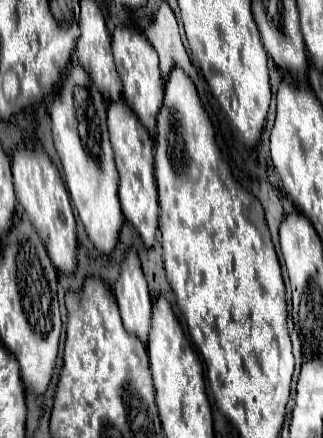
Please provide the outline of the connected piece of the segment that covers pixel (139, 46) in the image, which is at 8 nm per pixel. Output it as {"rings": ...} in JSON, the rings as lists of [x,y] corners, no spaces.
{"rings":[[[118,27],[112,35],[112,51],[116,61],[116,71],[122,79],[122,99],[136,111],[136,117],[140,123],[144,123],[146,131],[150,135],[156,133],[156,115],[162,107],[162,95],[164,95],[164,81],[158,69],[158,55],[154,47],[144,39],[144,35],[134,27]]]}

